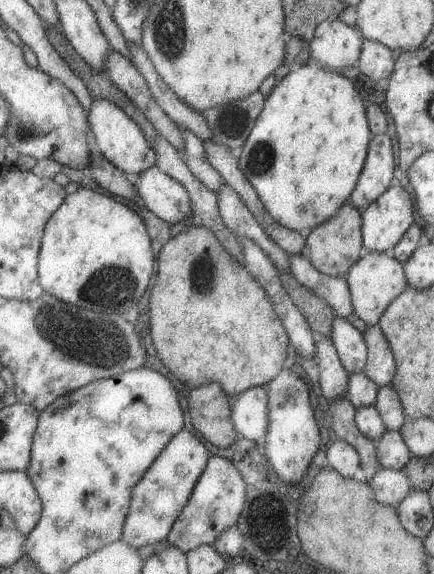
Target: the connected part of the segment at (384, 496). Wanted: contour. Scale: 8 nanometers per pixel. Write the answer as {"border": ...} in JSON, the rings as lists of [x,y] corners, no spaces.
{"border":[[[379,467],[368,483],[374,491],[375,499],[383,505],[396,508],[412,490],[409,478],[403,471]]]}

